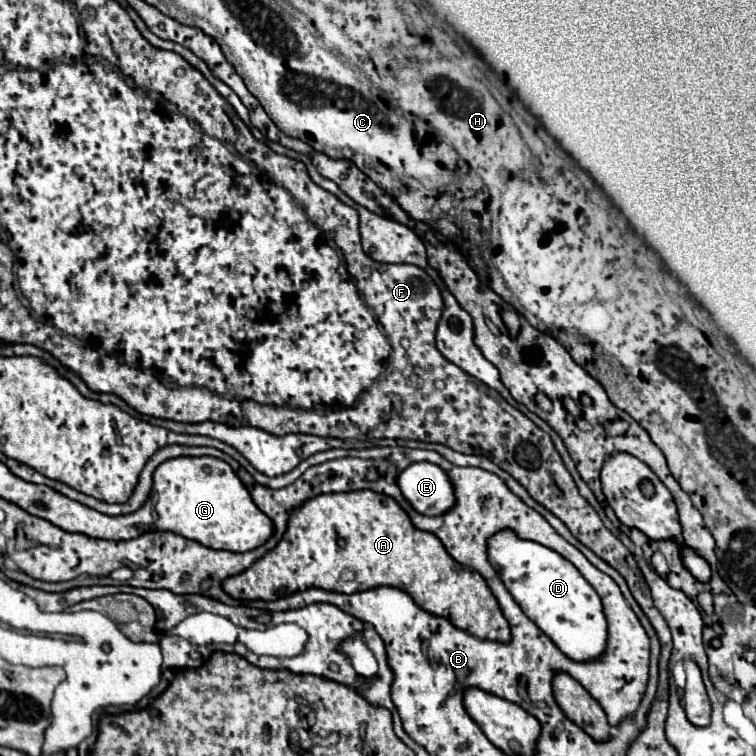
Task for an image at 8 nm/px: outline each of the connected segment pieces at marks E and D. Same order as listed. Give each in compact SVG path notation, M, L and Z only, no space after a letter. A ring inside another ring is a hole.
M412 463L400 473L398 485L410 505L422 515L436 517L454 507L454 485L438 465Z
M500 531L488 539L488 559L498 569L502 583L522 611L568 659L588 663L604 655L608 623L602 601L570 561L544 545L518 539L512 531Z

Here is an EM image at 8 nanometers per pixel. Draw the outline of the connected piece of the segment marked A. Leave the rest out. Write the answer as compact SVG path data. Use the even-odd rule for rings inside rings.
M372 489L308 499L290 513L284 539L250 569L228 577L224 591L234 599L276 601L310 587L356 593L380 585L406 591L422 609L446 617L454 627L478 639L498 643L512 639L510 623L484 577L454 561L436 535L416 529L392 497Z

